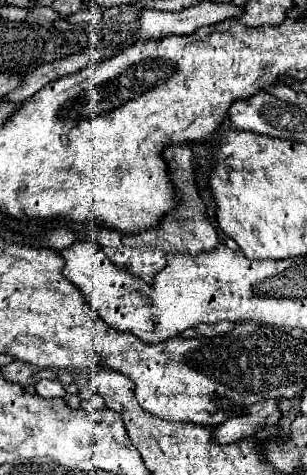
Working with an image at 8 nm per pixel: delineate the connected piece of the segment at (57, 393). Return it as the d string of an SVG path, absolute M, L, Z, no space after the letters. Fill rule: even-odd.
M42 379L36 383L36 393L44 399L56 399L56 397L64 397L64 389L60 385L60 381L52 381L52 379Z

